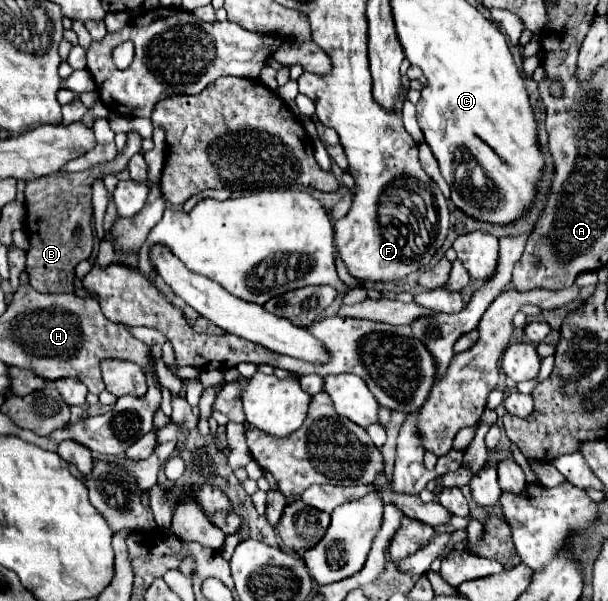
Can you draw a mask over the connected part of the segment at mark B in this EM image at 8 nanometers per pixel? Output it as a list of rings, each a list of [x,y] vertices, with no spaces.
[[[131,132],[125,148],[107,164],[91,168],[91,172],[73,172],[71,182],[27,182],[25,188],[25,206],[27,206],[27,224],[25,232],[29,236],[31,248],[27,252],[27,274],[29,284],[39,292],[73,292],[75,266],[81,260],[87,260],[93,250],[93,182],[105,178],[107,174],[117,174],[127,168],[127,162],[133,154],[141,150],[139,134]]]

